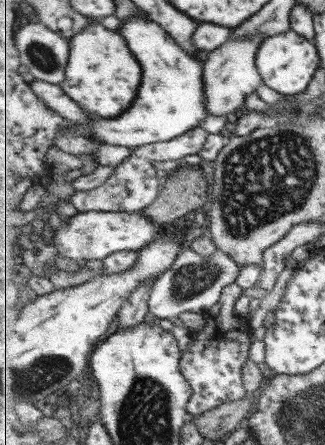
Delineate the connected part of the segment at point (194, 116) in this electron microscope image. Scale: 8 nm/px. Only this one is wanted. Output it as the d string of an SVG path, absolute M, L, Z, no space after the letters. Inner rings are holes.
M133 16L122 22L117 31L126 37L130 50L139 57L143 69L143 83L135 105L117 119L94 117L91 134L95 140L114 146L136 148L143 145L167 142L199 127L207 119L206 90L204 89L204 64L185 51L159 22L148 16Z

